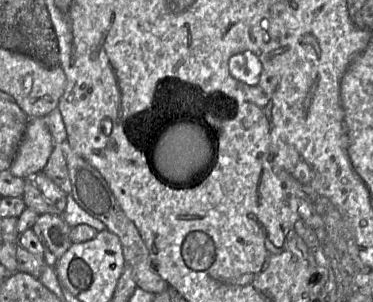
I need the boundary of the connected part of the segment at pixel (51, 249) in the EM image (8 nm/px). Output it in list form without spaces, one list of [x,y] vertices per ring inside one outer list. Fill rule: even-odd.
[[[40,214],[32,227],[43,243],[47,265],[55,267],[57,261],[70,248],[71,226],[58,214]]]

